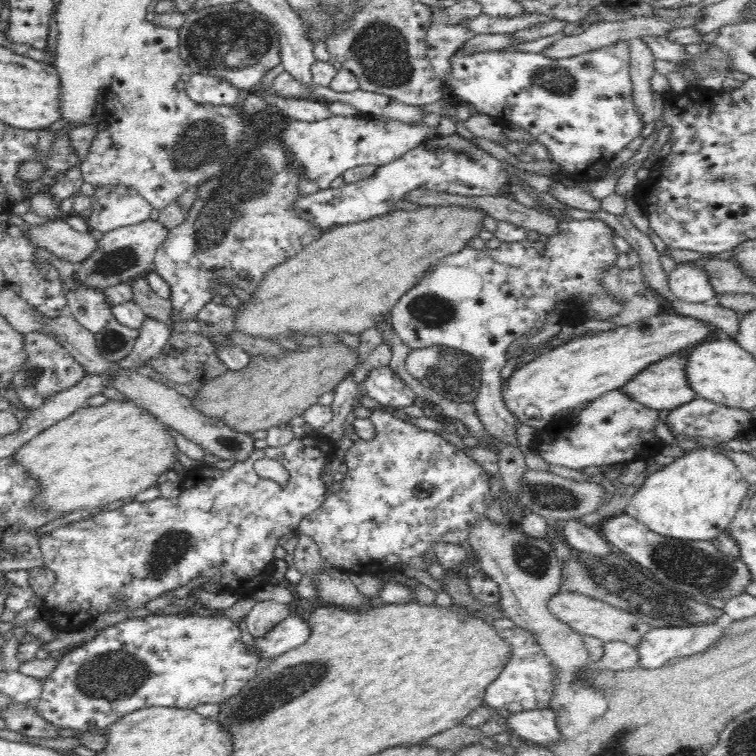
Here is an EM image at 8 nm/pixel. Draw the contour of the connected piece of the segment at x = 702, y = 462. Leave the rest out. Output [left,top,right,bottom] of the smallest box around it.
[624,448,751,541]

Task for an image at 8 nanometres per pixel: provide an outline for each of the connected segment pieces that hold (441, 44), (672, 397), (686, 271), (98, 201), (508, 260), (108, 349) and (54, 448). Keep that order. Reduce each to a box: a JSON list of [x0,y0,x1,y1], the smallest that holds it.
[[425,23,467,81],[620,354,697,414],[669,263,715,302],[87,185,153,233],[391,219,623,448],[94,318,139,362],[12,399,178,514]]

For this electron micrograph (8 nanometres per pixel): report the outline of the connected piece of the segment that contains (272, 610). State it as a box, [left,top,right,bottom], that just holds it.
[245,598,290,636]

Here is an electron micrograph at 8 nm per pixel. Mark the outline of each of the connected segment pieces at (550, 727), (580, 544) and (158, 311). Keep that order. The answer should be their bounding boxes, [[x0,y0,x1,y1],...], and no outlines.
[[506,708,562,746],[563,519,612,559],[130,276,173,325]]

